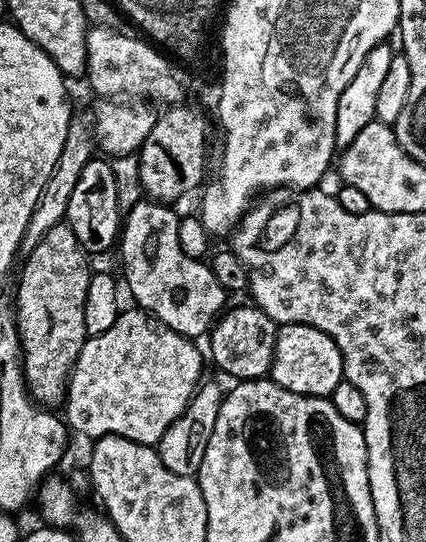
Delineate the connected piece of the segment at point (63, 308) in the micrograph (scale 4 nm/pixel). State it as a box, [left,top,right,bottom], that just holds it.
[16,223,92,407]

